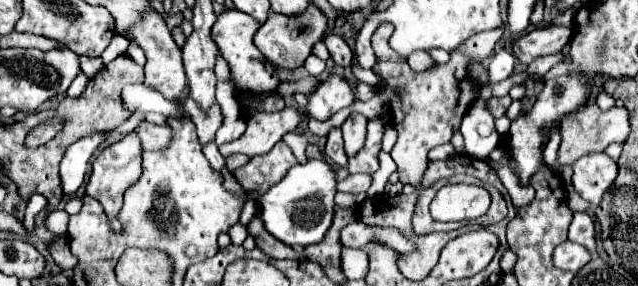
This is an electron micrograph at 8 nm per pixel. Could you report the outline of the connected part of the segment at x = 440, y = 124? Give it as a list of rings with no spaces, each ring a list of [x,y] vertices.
[[[383,25],[375,31],[373,35],[373,49],[379,55],[379,63],[375,67],[375,73],[381,75],[387,85],[397,85],[403,87],[403,93],[397,95],[391,101],[391,115],[393,115],[393,127],[399,131],[399,141],[395,143],[391,157],[397,163],[397,173],[399,173],[399,181],[403,185],[413,185],[415,191],[419,191],[419,199],[415,205],[415,215],[413,215],[413,233],[415,235],[427,235],[437,231],[437,223],[431,219],[429,215],[429,203],[435,197],[435,193],[439,191],[439,187],[448,184],[447,179],[441,179],[437,183],[433,183],[431,187],[423,187],[423,175],[427,171],[427,153],[443,143],[449,143],[449,139],[453,137],[453,129],[459,127],[461,117],[465,115],[467,107],[471,105],[471,101],[477,95],[477,87],[473,85],[473,81],[467,77],[467,65],[469,59],[487,59],[489,53],[493,53],[495,43],[501,37],[501,31],[487,31],[487,33],[479,33],[473,35],[467,43],[463,43],[459,47],[459,51],[451,53],[451,59],[443,65],[433,65],[423,73],[415,73],[409,69],[407,61],[399,59],[391,47],[389,47],[389,35],[391,35],[391,25]]]

